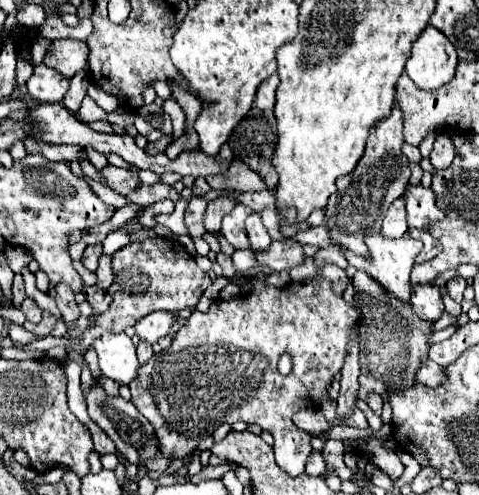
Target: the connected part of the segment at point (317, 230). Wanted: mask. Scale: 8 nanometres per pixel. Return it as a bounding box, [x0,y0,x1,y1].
[293,225,339,249]

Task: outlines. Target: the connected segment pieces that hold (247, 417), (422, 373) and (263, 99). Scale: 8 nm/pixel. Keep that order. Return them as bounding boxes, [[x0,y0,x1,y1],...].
[[129,265,357,477],[415,359,445,387],[255,75,279,109]]

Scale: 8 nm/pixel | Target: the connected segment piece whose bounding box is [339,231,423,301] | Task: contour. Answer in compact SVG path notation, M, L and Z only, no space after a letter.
M381 231L377 233L371 233L367 235L367 249L369 249L369 257L363 257L363 255L355 255L351 251L345 251L343 247L341 253L345 255L345 259L349 261L349 265L353 265L355 269L363 269L367 271L373 279L377 279L387 291L395 293L399 299L403 301L409 301L409 295L411 295L411 283L409 283L409 273L411 273L411 267L415 263L415 255L423 249L423 243L413 239L409 235L409 231L401 237L401 239L383 239Z

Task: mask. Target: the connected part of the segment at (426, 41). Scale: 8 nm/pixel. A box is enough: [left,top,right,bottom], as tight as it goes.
[407,25,457,89]

